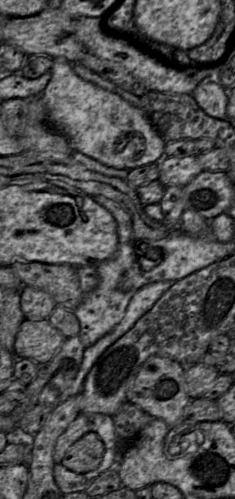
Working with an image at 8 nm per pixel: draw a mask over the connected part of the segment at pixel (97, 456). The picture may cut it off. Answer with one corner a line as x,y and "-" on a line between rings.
89,432
66,451
60,464
72,472
87,473
99,467
104,452
105,446
100,436

